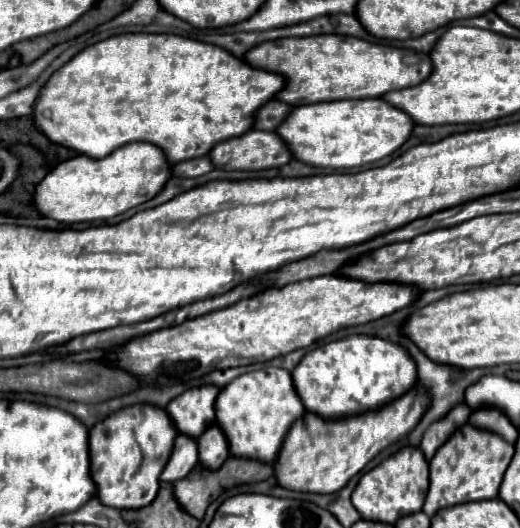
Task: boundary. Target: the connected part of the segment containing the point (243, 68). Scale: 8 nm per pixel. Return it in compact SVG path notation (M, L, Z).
M122 33L122 35L108 37L104 41L98 41L94 45L88 45L78 55L74 55L64 67L60 67L56 73L52 73L50 79L46 81L46 85L40 89L34 105L32 105L32 119L34 119L34 125L38 127L38 131L42 131L52 143L74 149L74 151L78 151L78 153L82 153L90 159L92 157L100 159L100 157L110 155L114 149L118 149L122 145L128 145L128 143L134 143L134 141L144 141L144 143L152 143L156 147L160 147L168 163L178 163L178 161L186 161L186 159L204 157L214 147L214 143L220 143L220 141L226 141L230 137L238 137L238 135L246 133L252 127L252 117L254 117L256 107L260 107L262 103L272 99L282 87L284 87L284 77L280 77L276 73L262 71L262 69L254 69L248 63L244 63L242 59L230 55L228 51L224 51L220 47L200 43L200 41L194 41L194 39L186 39L186 37L180 37L180 35L170 35L170 33L164 33L164 35Z

